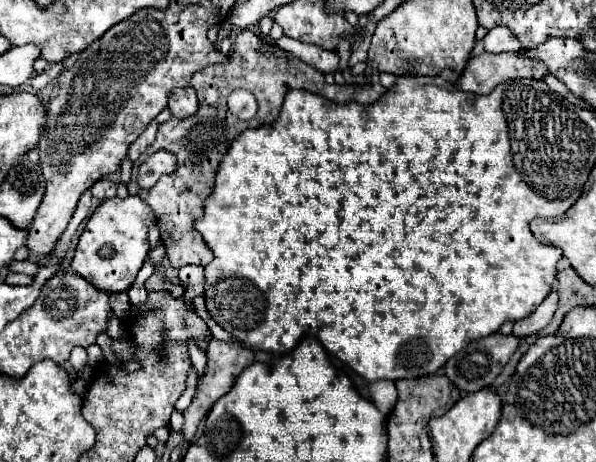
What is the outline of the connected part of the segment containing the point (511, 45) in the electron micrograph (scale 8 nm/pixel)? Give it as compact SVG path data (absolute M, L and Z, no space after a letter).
M493 27L485 39L485 51L487 53L503 53L503 51L519 51L521 43L517 41L517 37L505 29L505 27Z

